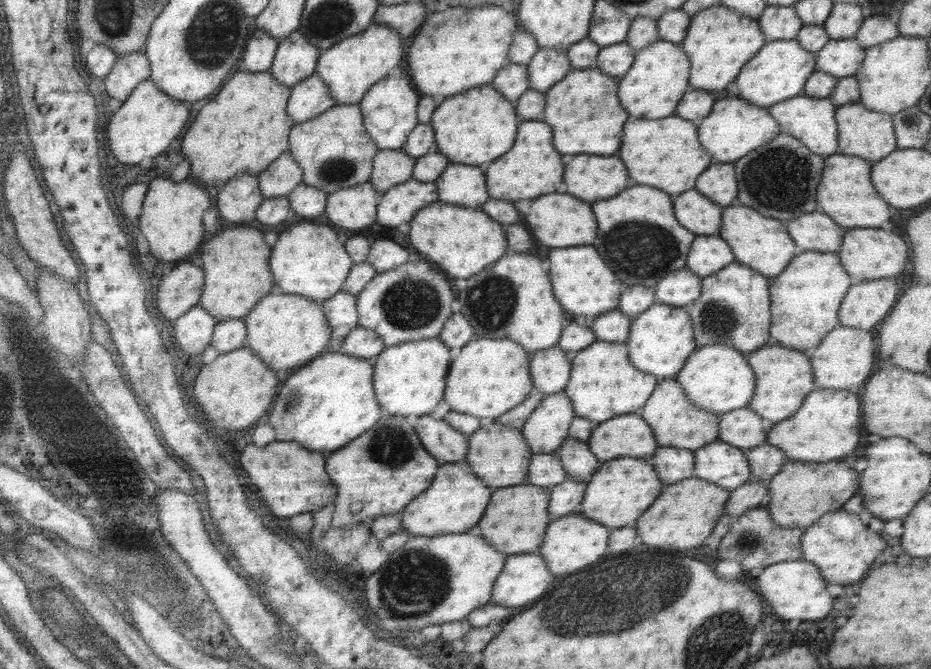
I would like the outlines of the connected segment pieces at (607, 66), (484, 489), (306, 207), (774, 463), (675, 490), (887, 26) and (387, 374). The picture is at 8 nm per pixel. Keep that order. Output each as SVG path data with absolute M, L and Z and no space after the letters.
M626 42L601 47L595 68L620 80L630 70L636 51Z
M465 460L439 465L430 487L422 494L415 496L414 500L411 500L402 510L402 529L414 537L473 532L495 490L476 478Z
M300 184L286 196L294 214L306 220L314 220L325 211L327 205L326 191L308 185Z
M770 443L748 449L746 454L751 468L751 480L762 481L767 485L769 480L790 462L783 450L773 447Z
M692 476L664 486L634 527L646 546L664 550L690 550L700 546L710 536L718 519L725 513L728 497L729 490Z
M868 17L860 25L854 40L865 49L892 40L899 35L897 20L886 17Z
M438 337L385 347L374 364L372 388L384 414L392 417L429 415L444 396L446 377L455 354Z

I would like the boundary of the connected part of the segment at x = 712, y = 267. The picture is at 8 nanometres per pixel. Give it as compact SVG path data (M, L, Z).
M718 235L696 236L692 241L685 268L703 279L734 262L734 253L726 240Z

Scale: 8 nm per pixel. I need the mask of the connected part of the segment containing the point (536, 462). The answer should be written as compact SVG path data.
M555 453L532 455L525 483L550 490L567 477L562 461Z

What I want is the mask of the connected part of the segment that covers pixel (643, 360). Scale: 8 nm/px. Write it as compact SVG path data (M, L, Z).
M654 303L638 317L632 318L629 337L625 342L628 360L640 372L654 376L657 381L675 378L682 371L682 365L697 349L691 316L683 307Z

